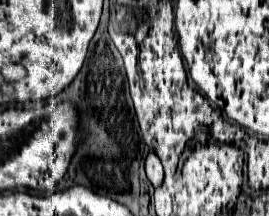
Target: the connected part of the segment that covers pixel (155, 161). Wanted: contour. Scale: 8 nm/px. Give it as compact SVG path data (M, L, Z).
M150 152L148 158L146 158L146 174L148 174L148 180L152 182L154 188L158 188L164 180L164 170L162 170L160 158L154 152Z

